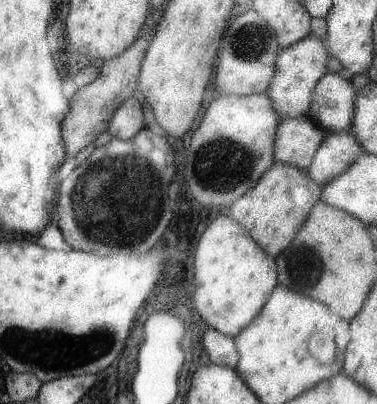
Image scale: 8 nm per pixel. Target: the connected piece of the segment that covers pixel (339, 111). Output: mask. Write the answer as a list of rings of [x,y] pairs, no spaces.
[[[329,72],[313,90],[308,117],[331,133],[349,130],[357,111],[357,95],[350,80]]]

